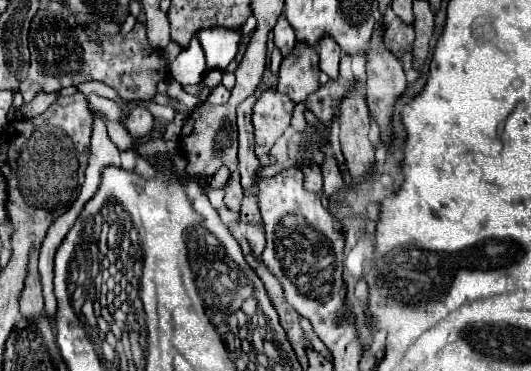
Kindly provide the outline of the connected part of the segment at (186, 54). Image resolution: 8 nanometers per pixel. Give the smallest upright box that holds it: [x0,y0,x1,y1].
[169,39,207,85]

